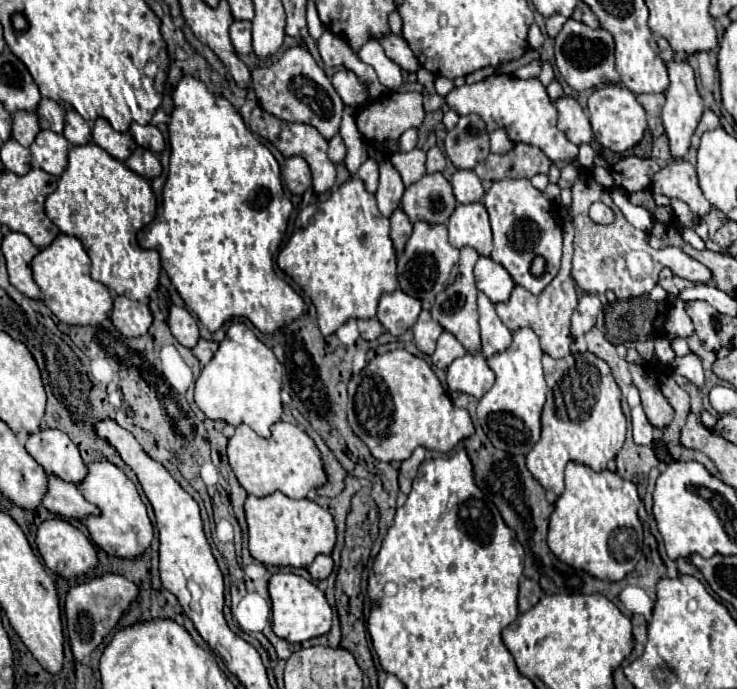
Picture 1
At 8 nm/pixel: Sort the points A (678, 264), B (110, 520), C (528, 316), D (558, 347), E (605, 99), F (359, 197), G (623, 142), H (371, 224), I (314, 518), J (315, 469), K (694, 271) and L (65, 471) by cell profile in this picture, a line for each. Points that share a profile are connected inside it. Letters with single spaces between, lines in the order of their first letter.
A K
B
C D
E G
F H
I
J
L

